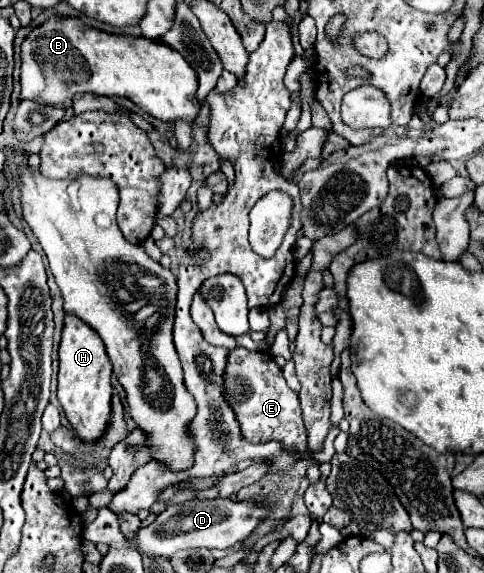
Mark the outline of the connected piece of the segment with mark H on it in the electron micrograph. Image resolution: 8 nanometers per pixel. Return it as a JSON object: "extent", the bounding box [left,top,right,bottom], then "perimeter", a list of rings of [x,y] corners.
{"extent":[58,314,112,442],"perimeter":[[[74,314],[64,316],[64,328],[62,328],[62,340],[60,340],[60,372],[58,372],[58,400],[64,408],[64,414],[86,442],[94,442],[110,418],[110,398],[112,398],[112,362],[108,354],[104,352],[104,342],[100,342],[100,336],[92,332],[80,318]]]}

